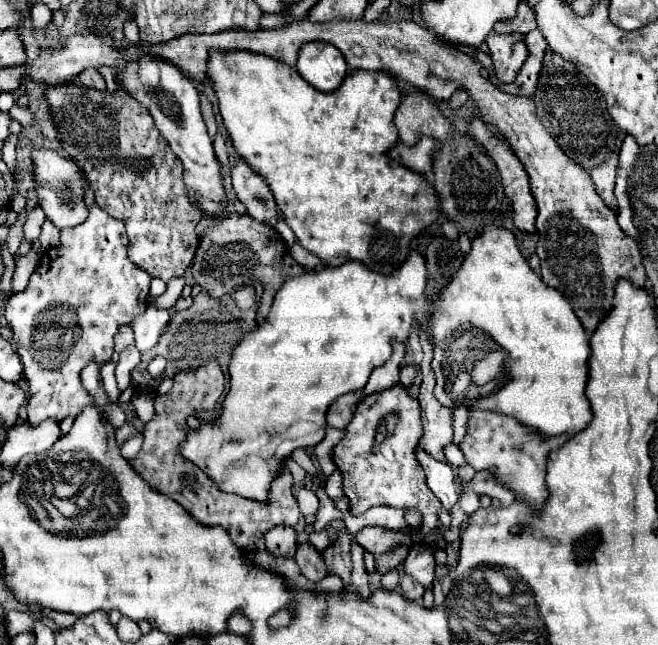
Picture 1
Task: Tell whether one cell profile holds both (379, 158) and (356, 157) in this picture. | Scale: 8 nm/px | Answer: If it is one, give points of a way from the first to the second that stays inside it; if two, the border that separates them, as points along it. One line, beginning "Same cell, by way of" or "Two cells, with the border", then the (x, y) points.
Same cell, by way of (377, 160)

